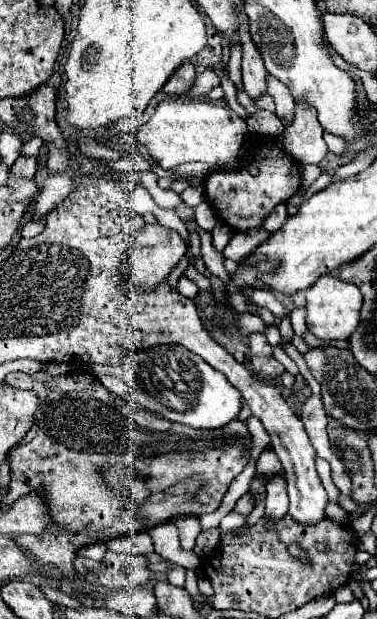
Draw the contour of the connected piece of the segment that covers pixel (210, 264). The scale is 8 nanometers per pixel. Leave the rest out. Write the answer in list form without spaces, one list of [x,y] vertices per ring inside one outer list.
[[[193,220],[193,223],[197,234],[199,234],[199,238],[201,238],[201,256],[203,256],[203,262],[205,262],[205,266],[207,266],[207,270],[209,270],[213,276],[221,278],[223,284],[229,284],[229,282],[231,282],[231,276],[227,274],[227,270],[225,270],[225,266],[223,266],[223,256],[221,256],[221,254],[213,248],[213,244],[211,244],[211,234],[209,234],[209,232],[203,232],[203,230],[197,226],[195,220]]]

